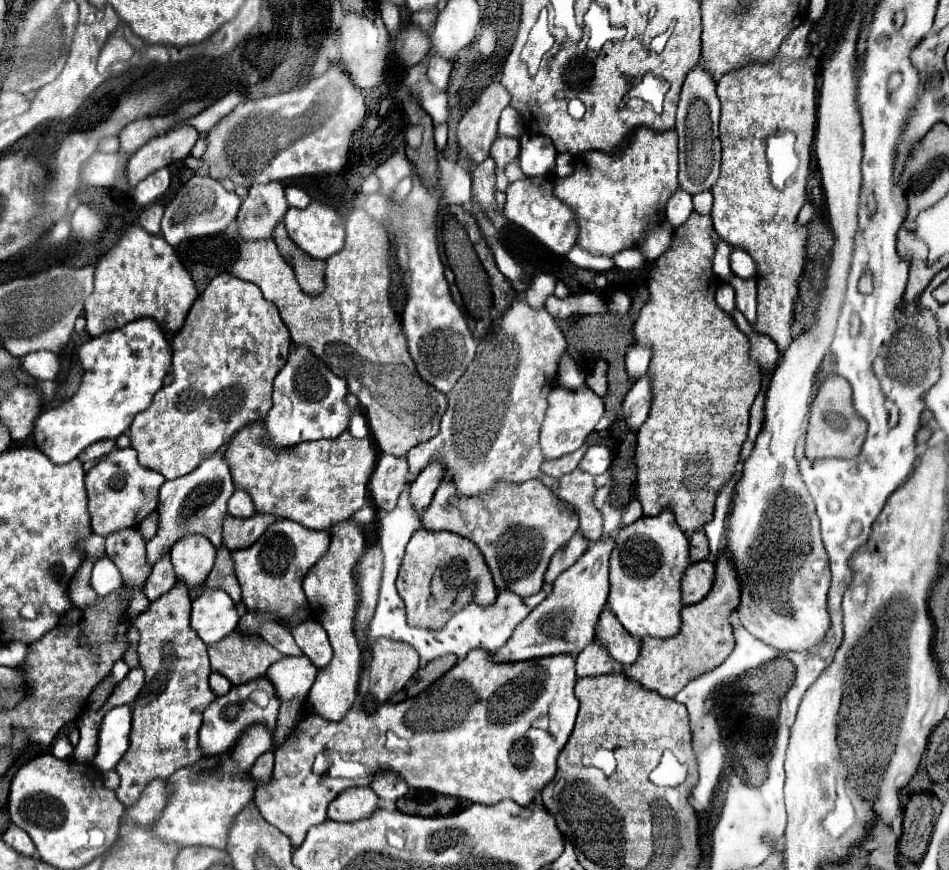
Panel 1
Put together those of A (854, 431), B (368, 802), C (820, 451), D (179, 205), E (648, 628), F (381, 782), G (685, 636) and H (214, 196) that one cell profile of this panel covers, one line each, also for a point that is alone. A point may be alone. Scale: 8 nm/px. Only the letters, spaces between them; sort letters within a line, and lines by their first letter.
A C
B
D H
E
F
G

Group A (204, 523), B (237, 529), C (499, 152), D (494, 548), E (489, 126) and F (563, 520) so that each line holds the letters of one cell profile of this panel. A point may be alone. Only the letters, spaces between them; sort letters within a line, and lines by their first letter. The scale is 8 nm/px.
A
B
C
D F
E

